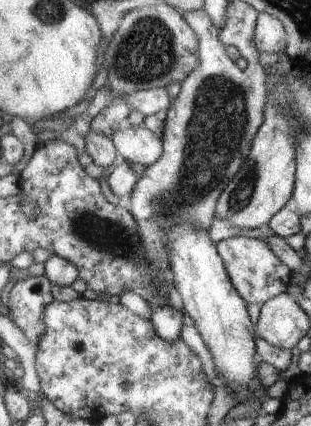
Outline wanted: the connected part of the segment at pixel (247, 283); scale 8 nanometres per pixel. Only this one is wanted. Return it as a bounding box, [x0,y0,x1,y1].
[217,236,293,304]

